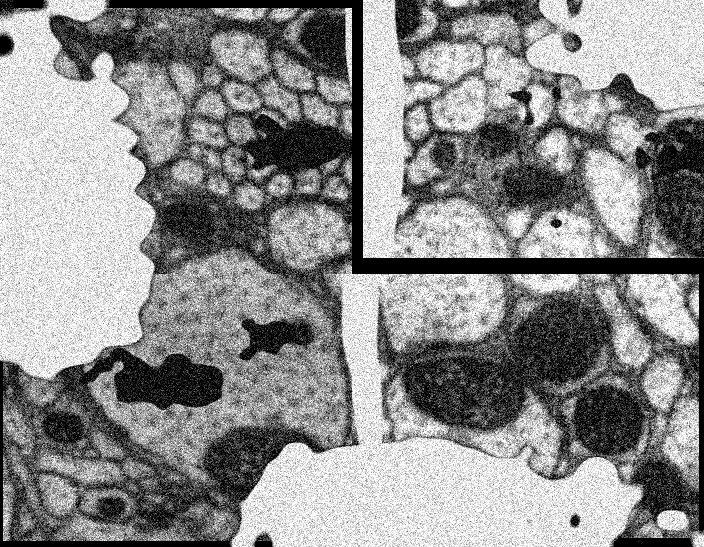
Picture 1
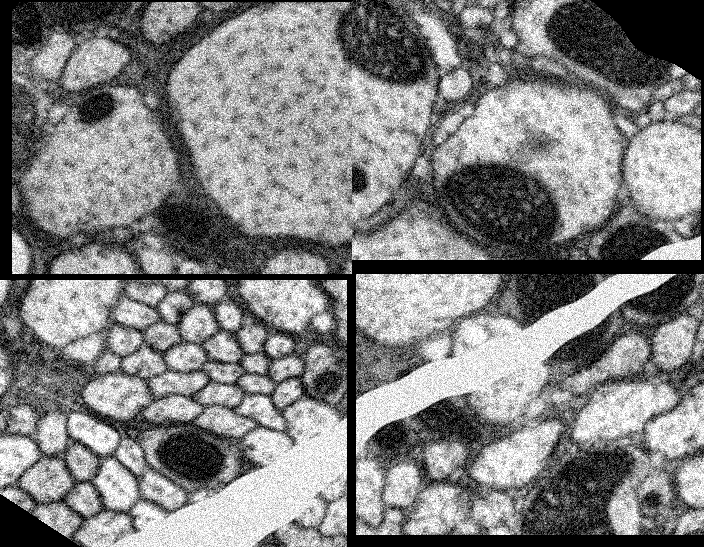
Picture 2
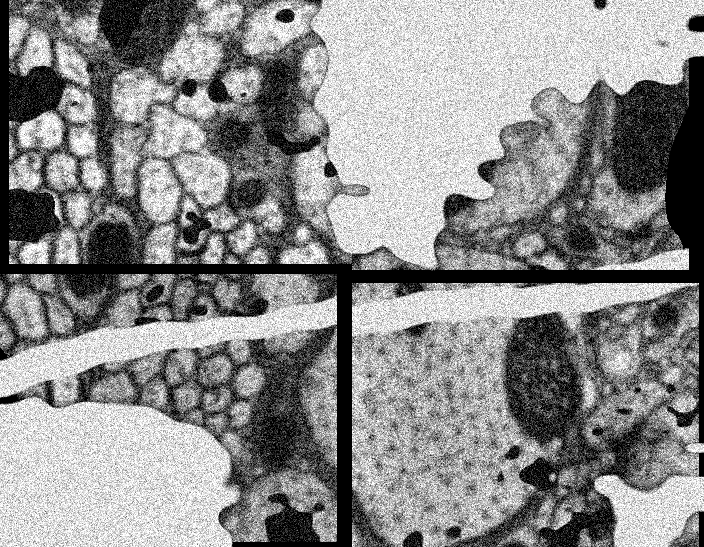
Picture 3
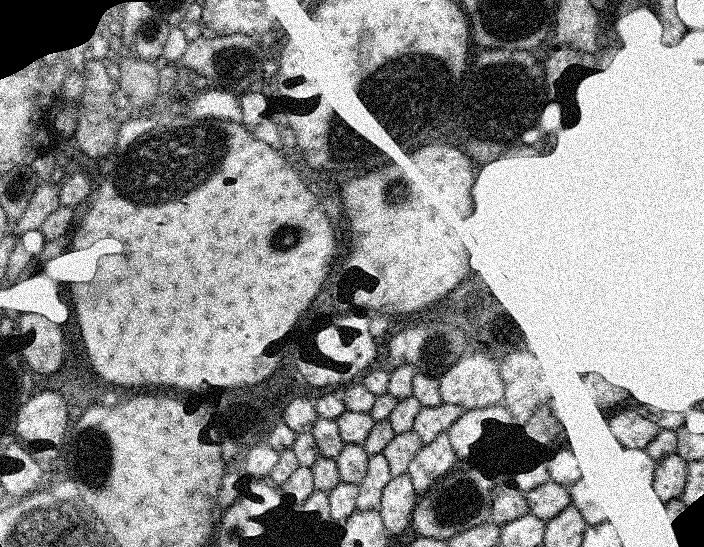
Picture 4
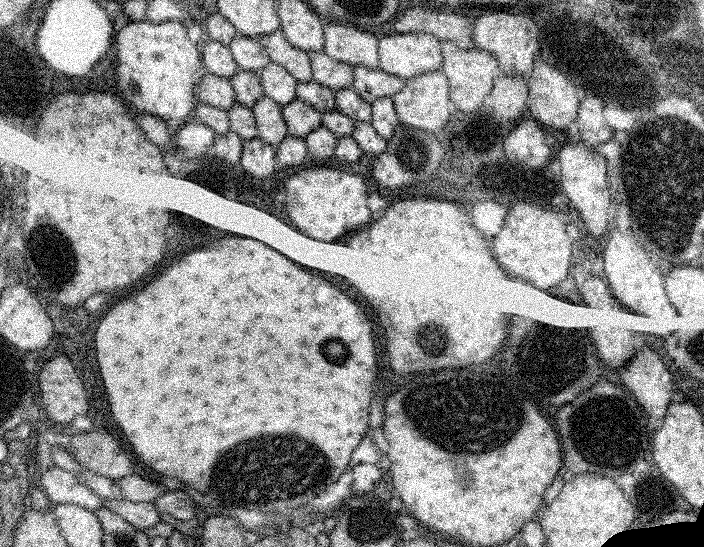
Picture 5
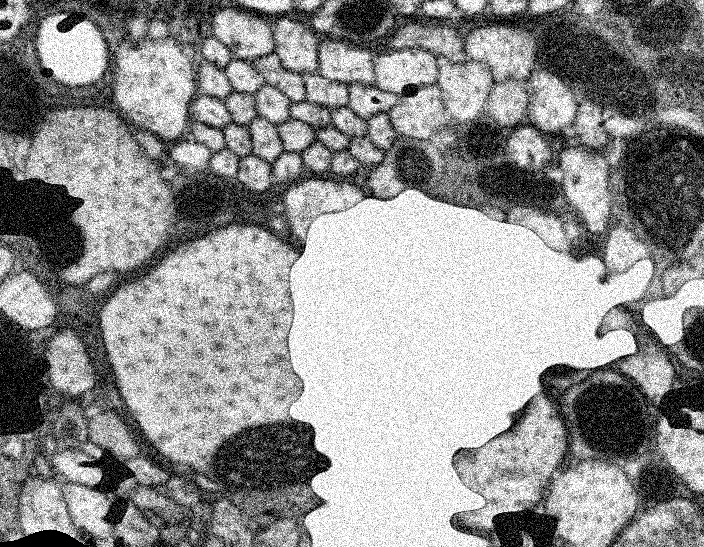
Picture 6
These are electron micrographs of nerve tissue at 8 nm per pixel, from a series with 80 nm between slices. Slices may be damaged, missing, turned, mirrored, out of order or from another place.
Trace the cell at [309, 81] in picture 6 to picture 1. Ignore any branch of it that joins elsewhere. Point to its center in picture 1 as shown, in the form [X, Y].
[328, 118]

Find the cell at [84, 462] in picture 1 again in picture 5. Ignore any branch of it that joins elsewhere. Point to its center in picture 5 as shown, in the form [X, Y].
[143, 515]

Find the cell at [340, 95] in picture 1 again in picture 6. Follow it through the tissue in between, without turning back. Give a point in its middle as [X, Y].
[339, 62]

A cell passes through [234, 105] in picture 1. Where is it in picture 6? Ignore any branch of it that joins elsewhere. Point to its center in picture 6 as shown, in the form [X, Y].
[242, 78]

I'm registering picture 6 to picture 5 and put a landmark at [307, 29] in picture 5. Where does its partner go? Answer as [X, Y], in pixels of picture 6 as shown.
[301, 54]

